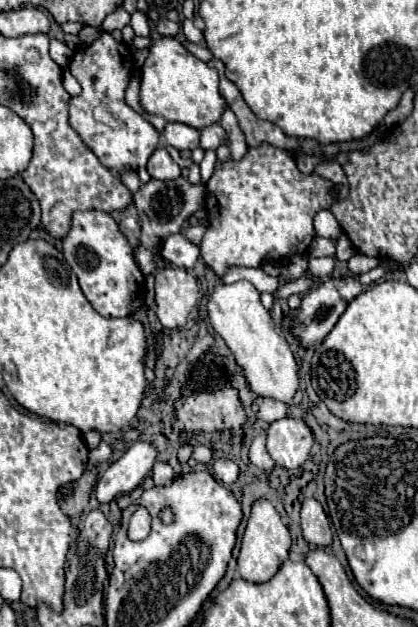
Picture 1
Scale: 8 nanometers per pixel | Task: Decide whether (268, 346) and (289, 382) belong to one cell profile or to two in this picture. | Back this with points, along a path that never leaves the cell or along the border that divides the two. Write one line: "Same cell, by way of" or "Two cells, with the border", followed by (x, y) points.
Same cell, by way of (273, 366)

